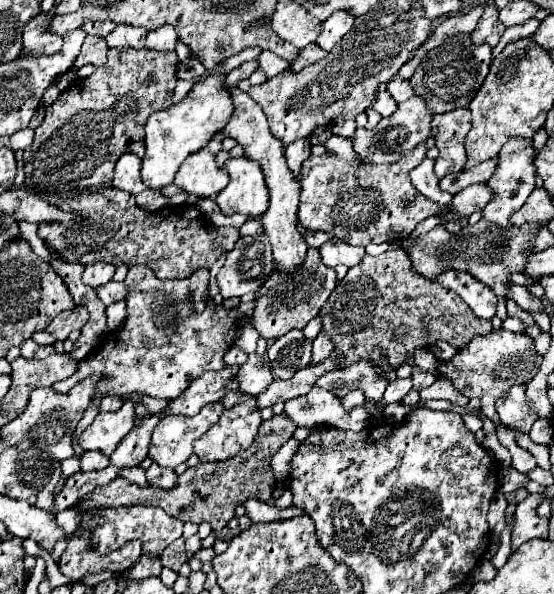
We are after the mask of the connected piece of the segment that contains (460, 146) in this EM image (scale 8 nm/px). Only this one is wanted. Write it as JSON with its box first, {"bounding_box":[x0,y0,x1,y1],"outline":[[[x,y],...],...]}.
{"bounding_box":[431,108,471,178],"outline":[[[459,108],[453,112],[437,114],[431,122],[431,134],[435,136],[435,146],[439,156],[435,160],[435,176],[443,178],[451,172],[463,172],[467,164],[465,136],[471,128],[471,112]]]}

